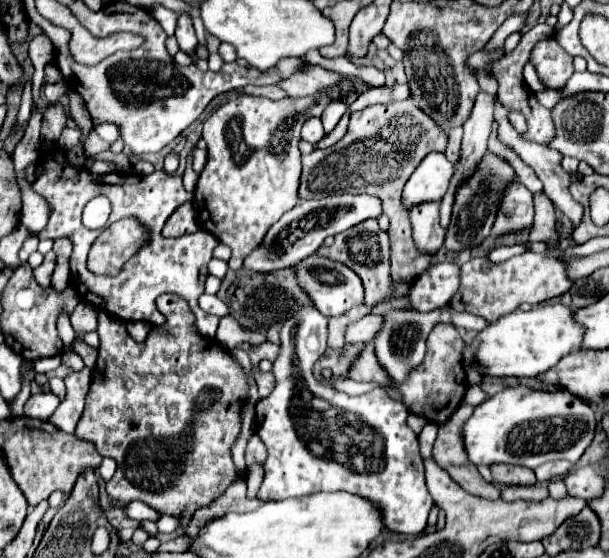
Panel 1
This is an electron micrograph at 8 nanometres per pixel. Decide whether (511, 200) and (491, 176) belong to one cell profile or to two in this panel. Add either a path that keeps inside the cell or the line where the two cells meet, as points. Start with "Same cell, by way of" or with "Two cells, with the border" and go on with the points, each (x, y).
Two cells, with the border (490, 236), (491, 228), (495, 223), (497, 208), (499, 207), (500, 195), (503, 195), (505, 184), (512, 182), (513, 180), (517, 180)

